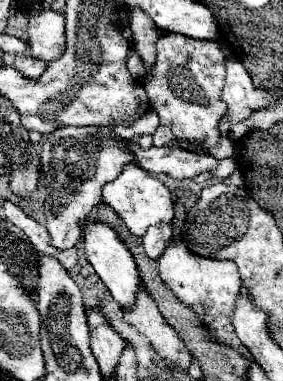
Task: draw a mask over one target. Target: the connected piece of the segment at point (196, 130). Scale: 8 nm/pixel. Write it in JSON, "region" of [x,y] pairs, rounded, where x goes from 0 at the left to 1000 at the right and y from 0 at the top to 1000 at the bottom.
{"region":[[[590,89],[555,105],[555,168],[541,194],[512,210],[512,241],[534,278],[555,289],[569,325],[597,331],[611,352],[668,378],[689,378],[703,399],[739,399],[774,383],[774,341],[767,325],[795,299],[795,268],[781,257],[781,236],[795,220],[795,142],[781,131],[774,105],[689,105],[647,89]]]}

